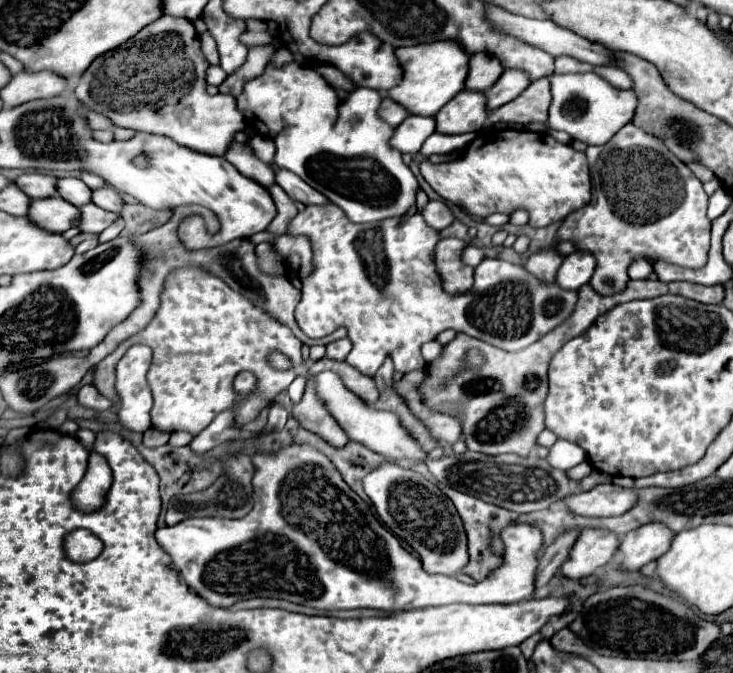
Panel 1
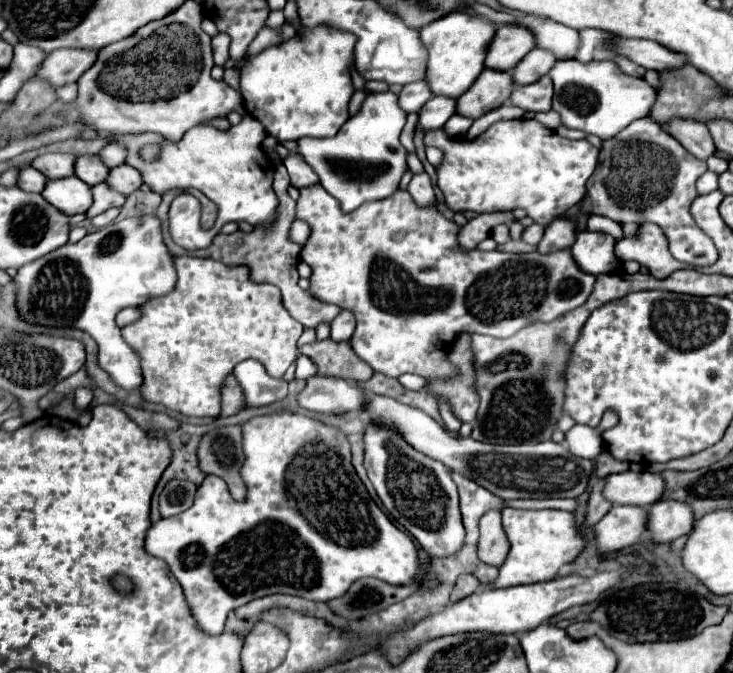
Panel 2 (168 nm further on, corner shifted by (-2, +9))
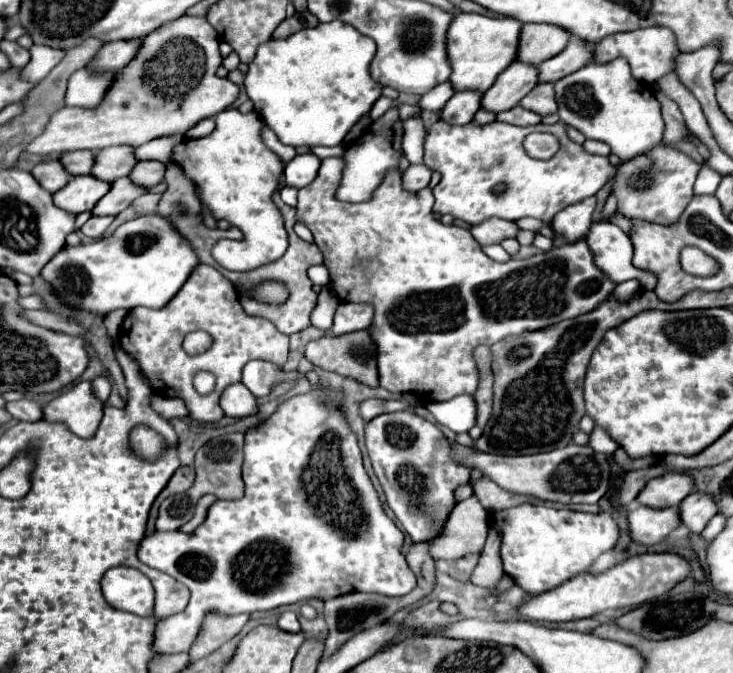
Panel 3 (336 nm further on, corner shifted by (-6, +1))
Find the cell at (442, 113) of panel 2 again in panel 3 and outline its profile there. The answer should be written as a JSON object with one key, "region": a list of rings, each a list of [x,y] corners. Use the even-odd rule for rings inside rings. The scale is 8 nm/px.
{"region":[[[472,90],[466,92],[456,92],[444,110],[440,110],[440,120],[448,124],[468,124],[472,122],[474,114],[480,110],[480,98],[482,94],[476,94]]]}

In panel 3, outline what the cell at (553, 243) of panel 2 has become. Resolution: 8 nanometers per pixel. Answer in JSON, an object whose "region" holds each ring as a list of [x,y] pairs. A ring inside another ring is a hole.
{"region":[[[592,196],[592,198],[586,198],[584,202],[568,206],[560,214],[556,214],[556,218],[550,224],[554,230],[554,246],[582,240],[592,224],[594,206],[596,206],[596,198]]]}

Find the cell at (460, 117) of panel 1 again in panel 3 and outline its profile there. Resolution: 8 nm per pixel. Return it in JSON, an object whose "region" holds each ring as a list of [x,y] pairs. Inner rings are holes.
{"region":[[[512,62],[502,70],[496,82],[482,94],[482,108],[488,112],[504,112],[514,106],[538,84],[536,66]]]}

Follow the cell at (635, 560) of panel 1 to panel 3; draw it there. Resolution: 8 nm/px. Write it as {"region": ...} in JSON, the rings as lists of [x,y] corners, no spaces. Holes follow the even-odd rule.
{"region":[[[688,494],[680,504],[680,522],[690,530],[690,534],[700,534],[708,520],[716,514],[716,506],[712,506],[712,498],[708,494]]]}

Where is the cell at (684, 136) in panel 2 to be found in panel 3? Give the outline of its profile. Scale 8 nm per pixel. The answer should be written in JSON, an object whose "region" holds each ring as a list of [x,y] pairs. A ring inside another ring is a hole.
{"region":[[[656,94],[656,98],[660,100],[662,104],[662,118],[664,118],[664,142],[666,144],[676,144],[676,142],[682,142],[682,140],[690,140],[692,142],[692,132],[684,126],[684,118],[682,118],[682,112],[678,108],[678,104],[670,98],[666,98],[664,94]]]}

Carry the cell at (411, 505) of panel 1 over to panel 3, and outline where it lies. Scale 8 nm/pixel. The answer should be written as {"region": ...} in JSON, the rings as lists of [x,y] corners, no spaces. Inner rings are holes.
{"region":[[[400,410],[400,412],[380,414],[366,424],[366,448],[372,460],[374,474],[378,476],[382,490],[386,494],[386,502],[400,520],[400,524],[404,526],[404,530],[410,534],[410,538],[414,542],[430,542],[438,538],[444,532],[446,520],[456,506],[454,500],[456,488],[468,484],[470,480],[470,470],[464,466],[456,466],[456,462],[452,462],[450,442],[444,438],[444,434],[434,424],[416,416],[414,412]]]}

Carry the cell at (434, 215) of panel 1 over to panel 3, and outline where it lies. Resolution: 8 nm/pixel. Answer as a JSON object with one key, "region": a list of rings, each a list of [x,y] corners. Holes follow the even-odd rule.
{"region":[[[424,164],[408,166],[408,170],[402,174],[404,190],[408,190],[408,192],[418,192],[418,190],[426,188],[426,186],[430,184],[430,174],[432,174],[432,170],[426,168]]]}

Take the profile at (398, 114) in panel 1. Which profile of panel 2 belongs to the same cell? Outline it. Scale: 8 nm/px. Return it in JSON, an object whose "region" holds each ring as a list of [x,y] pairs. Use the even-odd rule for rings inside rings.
{"region":[[[412,82],[402,88],[400,92],[400,108],[404,112],[420,112],[420,108],[432,98],[432,90],[428,90],[426,82]]]}

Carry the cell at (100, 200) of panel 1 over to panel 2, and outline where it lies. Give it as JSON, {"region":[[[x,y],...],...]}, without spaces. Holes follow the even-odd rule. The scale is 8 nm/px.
{"region":[[[120,164],[116,168],[112,168],[108,180],[106,180],[116,192],[120,194],[132,194],[134,190],[138,190],[144,182],[140,178],[140,172],[134,168],[134,166],[126,166],[126,164]]]}

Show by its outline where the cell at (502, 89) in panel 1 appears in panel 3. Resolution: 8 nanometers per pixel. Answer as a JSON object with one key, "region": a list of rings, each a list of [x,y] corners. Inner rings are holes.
{"region":[[[570,40],[568,46],[560,54],[544,60],[538,66],[538,80],[556,82],[556,80],[576,72],[580,66],[588,64],[590,60],[592,60],[592,48],[582,40]]]}

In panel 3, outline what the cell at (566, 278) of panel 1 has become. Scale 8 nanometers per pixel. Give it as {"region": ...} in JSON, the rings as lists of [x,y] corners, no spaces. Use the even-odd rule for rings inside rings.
{"region":[[[594,222],[586,244],[594,256],[594,264],[614,282],[626,282],[630,278],[640,280],[642,288],[654,290],[656,276],[636,270],[632,266],[632,244],[630,238],[612,222]]]}

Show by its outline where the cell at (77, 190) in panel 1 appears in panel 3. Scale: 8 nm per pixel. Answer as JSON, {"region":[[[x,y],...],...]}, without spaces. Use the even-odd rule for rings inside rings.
{"region":[[[130,146],[98,150],[94,154],[94,166],[92,166],[90,174],[102,182],[108,182],[108,184],[122,176],[128,176],[132,166],[136,164],[132,152],[134,152],[134,148],[130,148]]]}

